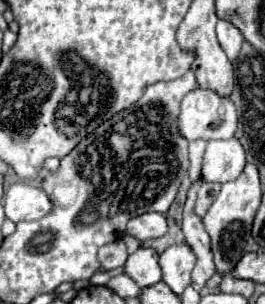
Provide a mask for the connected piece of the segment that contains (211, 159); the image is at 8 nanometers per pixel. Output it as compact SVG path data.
M236 138L230 140L210 140L204 152L202 178L206 182L230 182L236 180L246 164L244 148Z

